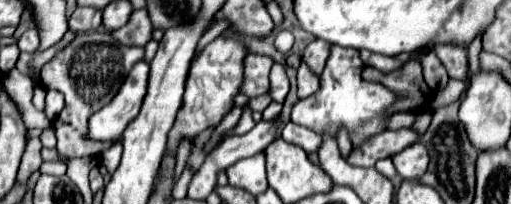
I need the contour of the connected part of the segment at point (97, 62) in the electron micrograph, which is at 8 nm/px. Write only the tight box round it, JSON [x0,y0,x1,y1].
[41,29,143,159]

